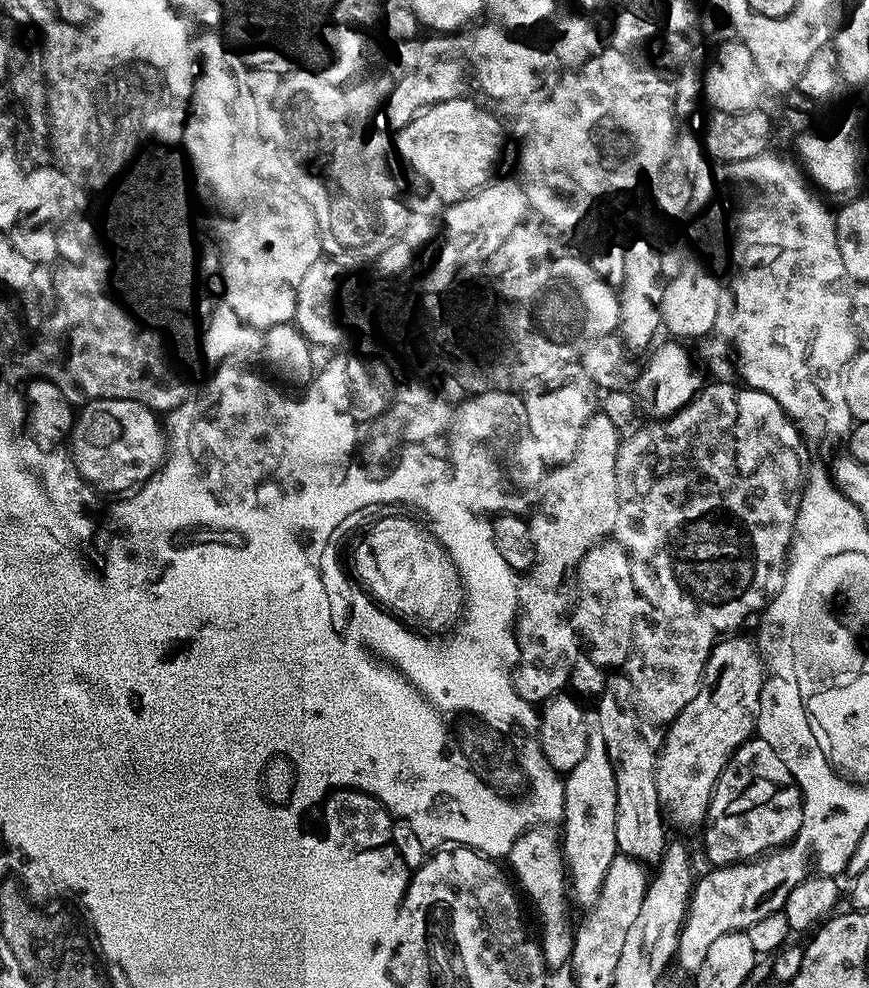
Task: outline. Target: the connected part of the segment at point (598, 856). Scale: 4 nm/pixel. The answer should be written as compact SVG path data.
M582 754L578 766L574 766L563 777L564 782L564 819L562 825L562 853L566 865L566 876L570 881L570 896L583 906L591 906L599 893L603 876L611 860L617 856L615 844L615 776L608 776L608 782L600 782L600 764L586 764L587 754Z

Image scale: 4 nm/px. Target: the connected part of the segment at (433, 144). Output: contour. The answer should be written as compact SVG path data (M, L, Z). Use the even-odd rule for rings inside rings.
M473 98L451 100L438 104L408 128L403 129L406 172L412 175L412 188L417 197L428 198L433 206L458 203L466 196L478 193L497 175L496 167L504 156L504 124L488 108Z

